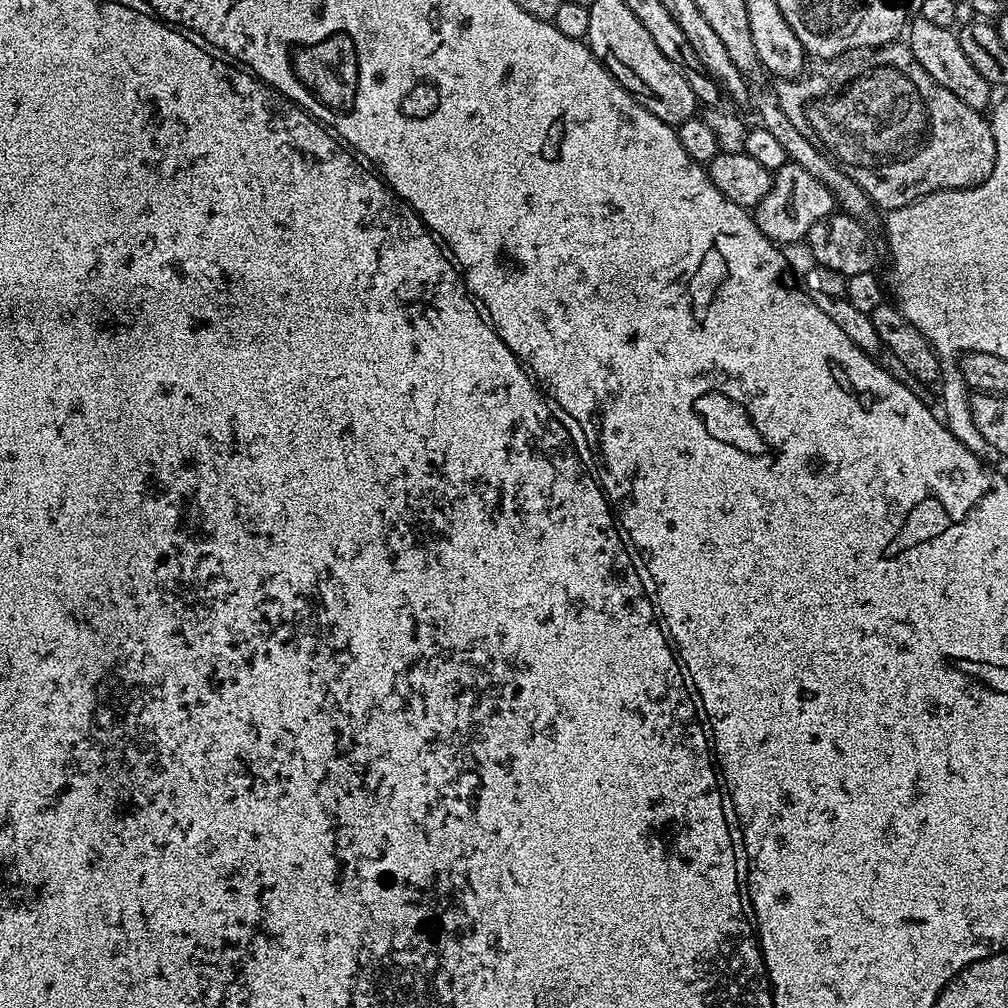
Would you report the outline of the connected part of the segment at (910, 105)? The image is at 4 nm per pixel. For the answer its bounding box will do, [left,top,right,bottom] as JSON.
[774,42,996,210]

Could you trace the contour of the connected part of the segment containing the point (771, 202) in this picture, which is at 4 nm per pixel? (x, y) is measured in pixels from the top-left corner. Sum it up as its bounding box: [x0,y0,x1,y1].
[754,162,837,246]

